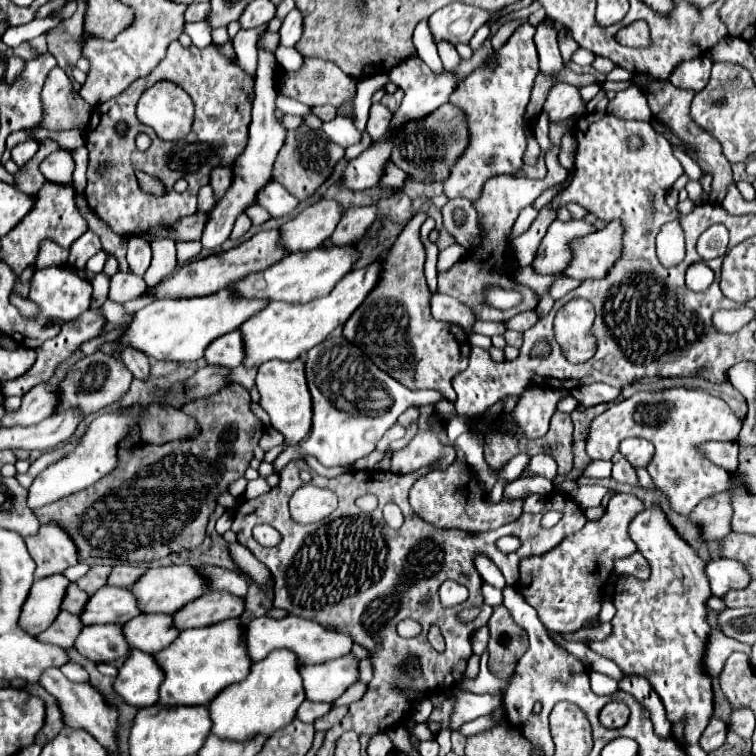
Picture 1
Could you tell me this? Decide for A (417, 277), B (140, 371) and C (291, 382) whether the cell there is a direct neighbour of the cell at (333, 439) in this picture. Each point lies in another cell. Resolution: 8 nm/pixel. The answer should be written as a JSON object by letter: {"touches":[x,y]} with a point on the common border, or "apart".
{"A":{"touches":[387,372]},"B":"apart","C":{"touches":[311,402]}}

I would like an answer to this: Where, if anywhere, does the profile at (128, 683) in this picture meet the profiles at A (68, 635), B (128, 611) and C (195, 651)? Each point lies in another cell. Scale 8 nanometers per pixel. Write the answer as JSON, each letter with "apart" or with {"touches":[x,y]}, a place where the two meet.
{"A":"apart","B":"apart","C":{"touches":[163,679]}}

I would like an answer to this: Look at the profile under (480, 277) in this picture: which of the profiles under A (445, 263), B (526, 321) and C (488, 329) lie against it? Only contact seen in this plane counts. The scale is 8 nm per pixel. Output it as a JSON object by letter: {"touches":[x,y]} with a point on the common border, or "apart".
{"A":{"touches":[455,263]},"B":{"touches":[518,313]},"C":{"touches":[491,321]}}

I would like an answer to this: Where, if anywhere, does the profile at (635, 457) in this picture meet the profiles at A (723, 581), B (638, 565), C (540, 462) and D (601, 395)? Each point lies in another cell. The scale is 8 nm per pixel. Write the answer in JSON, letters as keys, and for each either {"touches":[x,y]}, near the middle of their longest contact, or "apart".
{"A":"apart","B":"apart","C":"apart","D":"apart"}

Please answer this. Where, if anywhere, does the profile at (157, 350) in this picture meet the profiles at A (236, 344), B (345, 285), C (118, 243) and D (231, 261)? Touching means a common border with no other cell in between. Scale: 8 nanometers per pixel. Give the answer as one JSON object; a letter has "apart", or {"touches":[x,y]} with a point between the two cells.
{"A":{"touches":[217,338]},"B":{"touches":[254,316]},"C":"apart","D":{"touches":[192,296]}}

